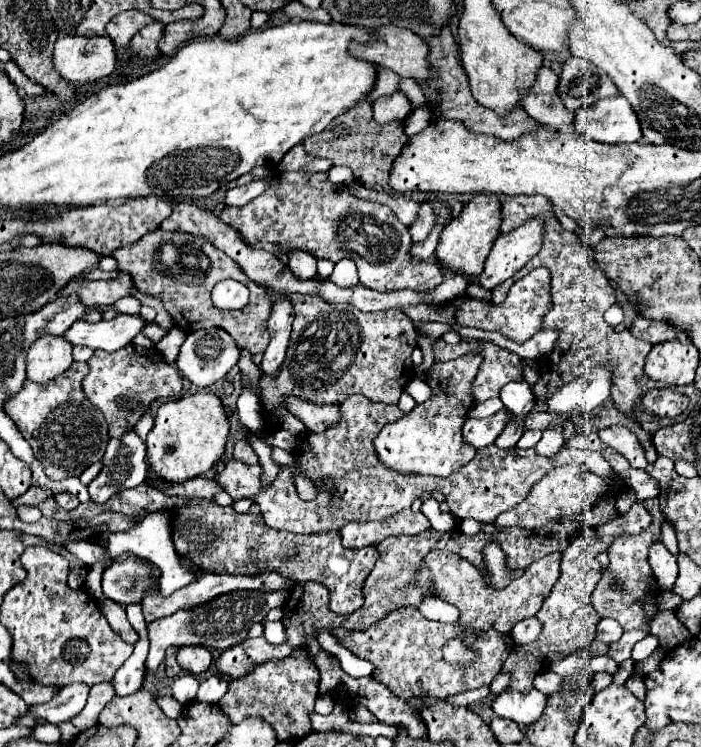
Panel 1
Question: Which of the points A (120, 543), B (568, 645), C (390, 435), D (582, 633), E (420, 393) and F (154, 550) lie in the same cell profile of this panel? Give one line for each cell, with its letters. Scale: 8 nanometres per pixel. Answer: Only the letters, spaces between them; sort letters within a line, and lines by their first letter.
A F
B D
C
E

